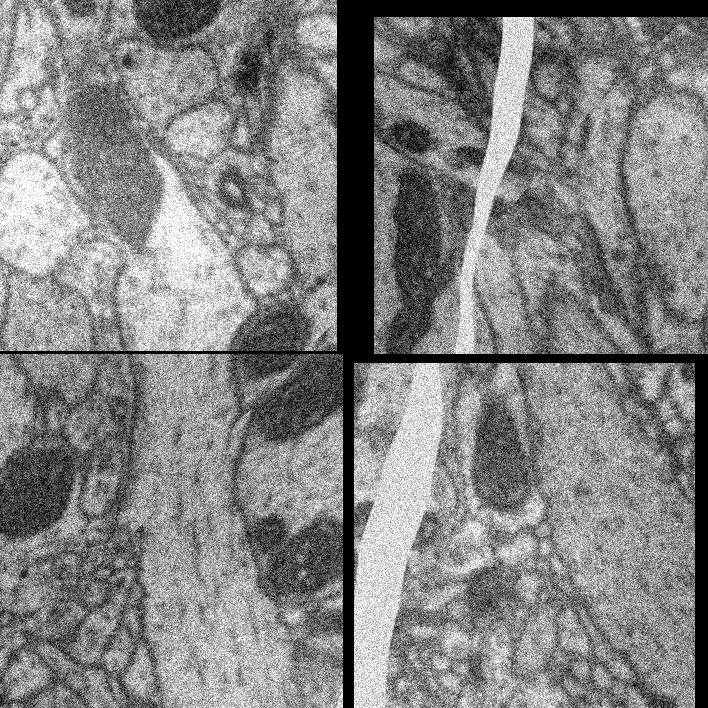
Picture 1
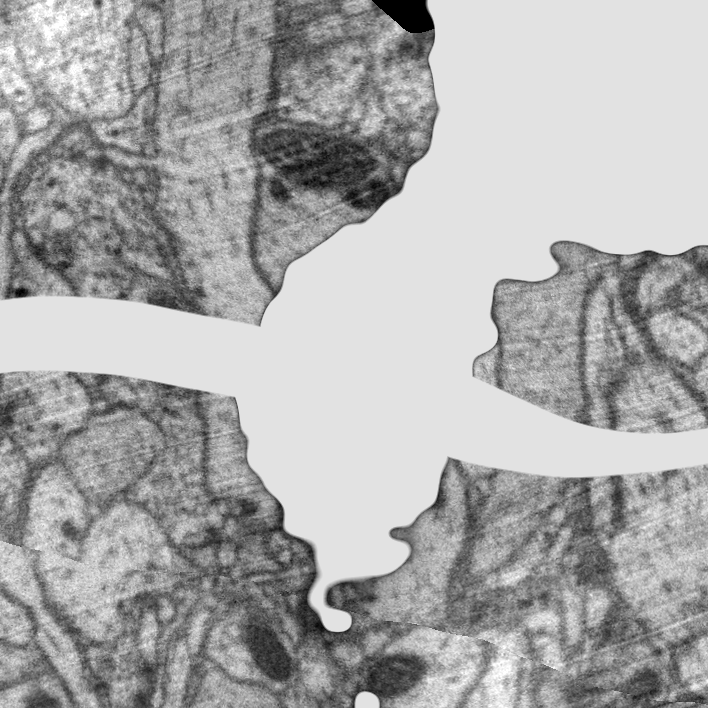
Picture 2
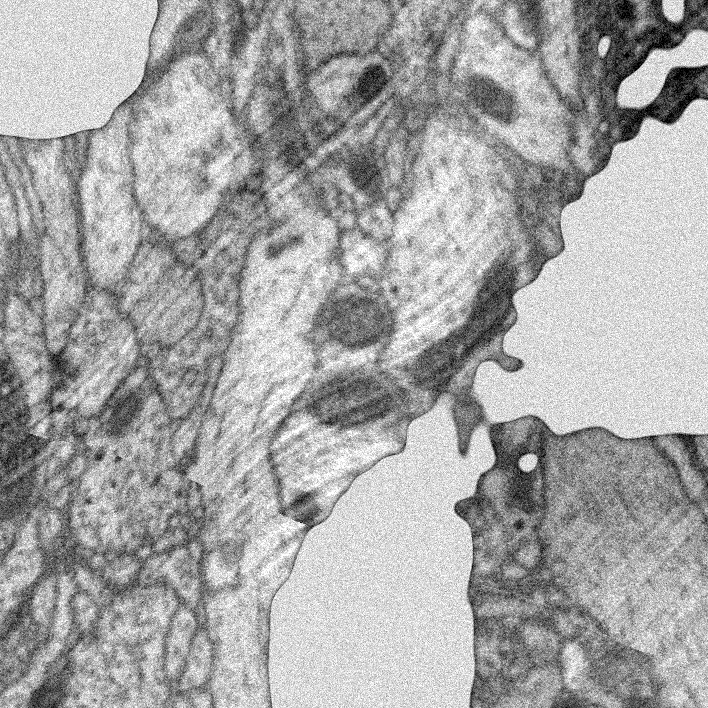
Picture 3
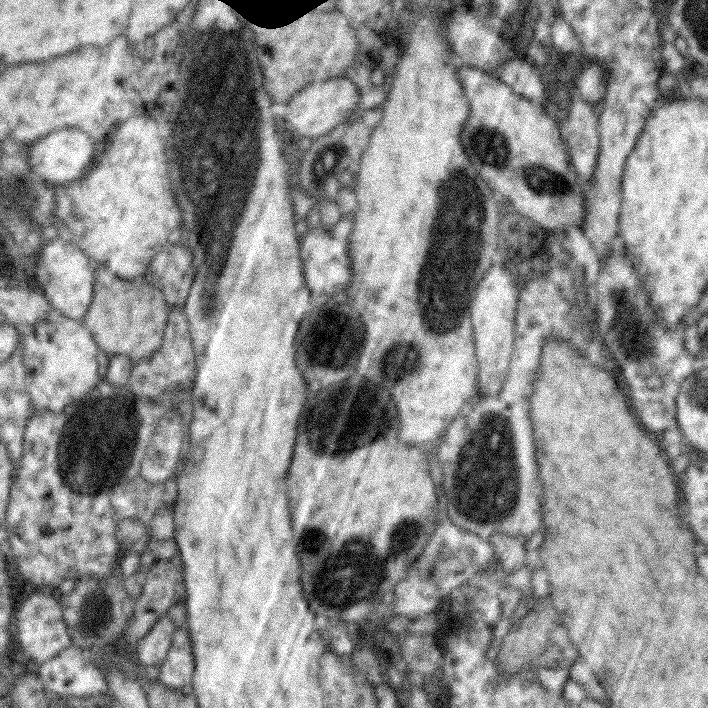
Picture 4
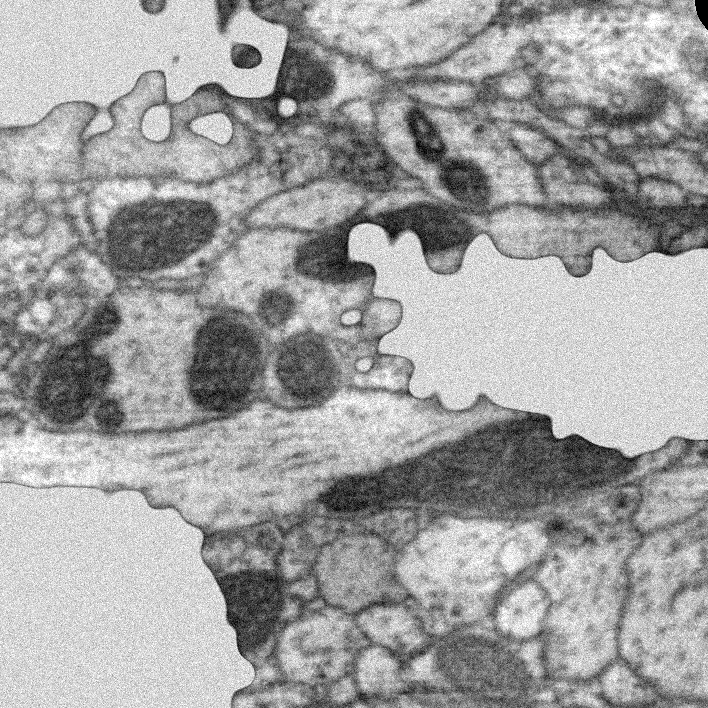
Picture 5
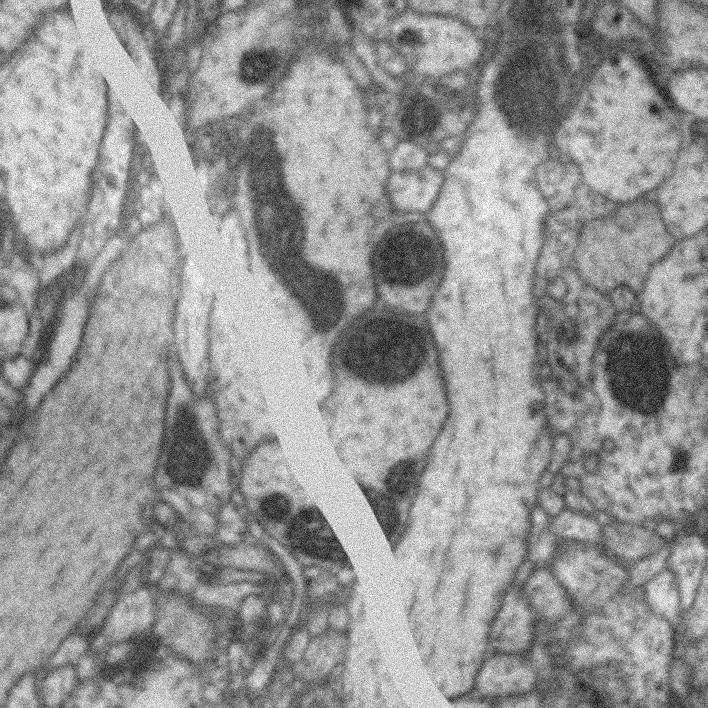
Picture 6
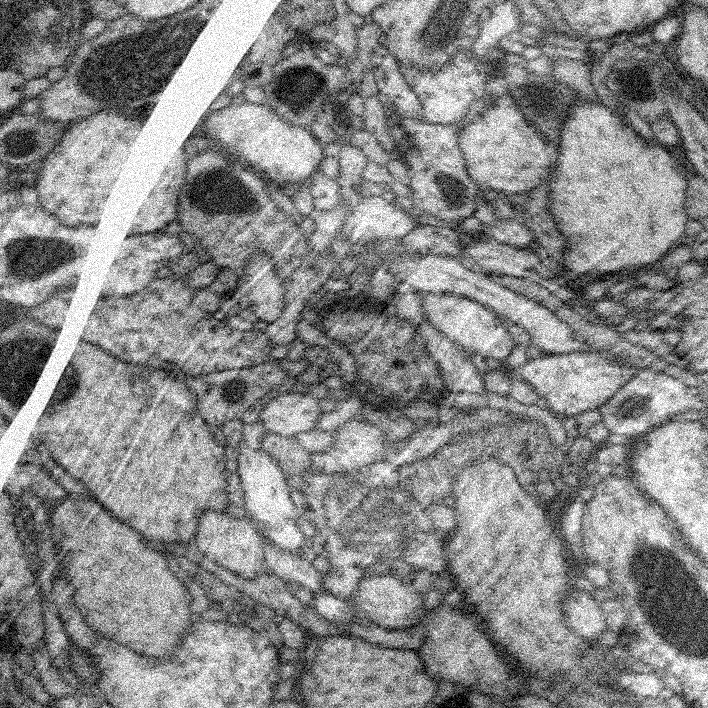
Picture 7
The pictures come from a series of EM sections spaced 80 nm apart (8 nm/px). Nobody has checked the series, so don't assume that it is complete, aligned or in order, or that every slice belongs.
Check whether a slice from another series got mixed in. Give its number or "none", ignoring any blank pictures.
7

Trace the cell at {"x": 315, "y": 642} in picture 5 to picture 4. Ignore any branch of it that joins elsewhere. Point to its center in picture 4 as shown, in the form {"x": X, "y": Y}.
{"x": 61, "y": 357}

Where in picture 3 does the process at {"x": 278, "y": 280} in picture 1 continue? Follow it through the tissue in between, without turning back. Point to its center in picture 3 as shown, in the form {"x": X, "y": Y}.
{"x": 361, "y": 255}

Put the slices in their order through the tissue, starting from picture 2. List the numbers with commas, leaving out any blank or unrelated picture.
2, 3, 6, 1, 4, 5

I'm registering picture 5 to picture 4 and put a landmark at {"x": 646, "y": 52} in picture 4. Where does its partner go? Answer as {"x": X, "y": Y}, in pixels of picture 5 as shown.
{"x": 549, "y": 29}

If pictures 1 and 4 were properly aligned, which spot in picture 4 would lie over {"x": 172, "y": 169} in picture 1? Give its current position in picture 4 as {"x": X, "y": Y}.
{"x": 270, "y": 153}

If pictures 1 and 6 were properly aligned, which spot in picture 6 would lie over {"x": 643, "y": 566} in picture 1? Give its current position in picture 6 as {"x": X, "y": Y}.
{"x": 44, "y": 536}

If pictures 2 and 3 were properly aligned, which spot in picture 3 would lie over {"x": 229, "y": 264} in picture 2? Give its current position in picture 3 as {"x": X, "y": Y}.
{"x": 240, "y": 434}

